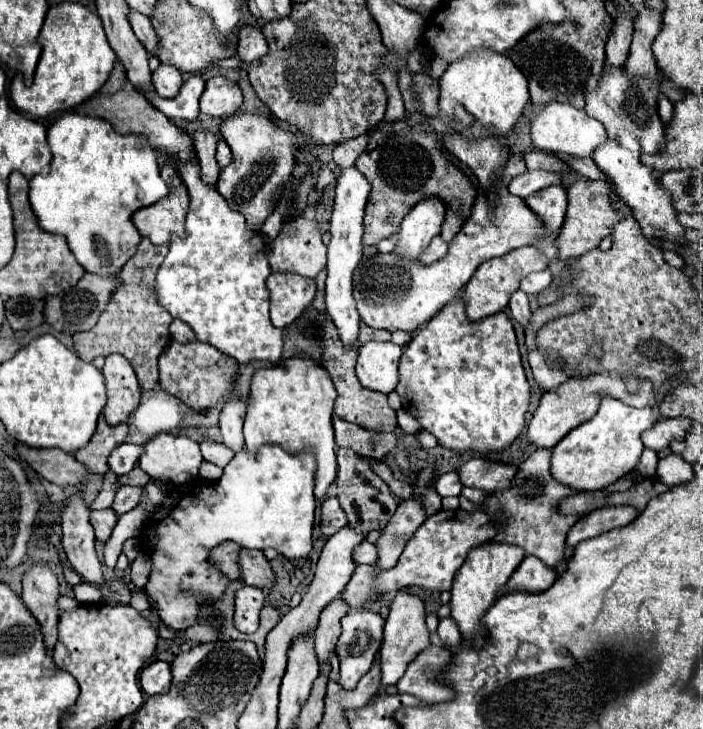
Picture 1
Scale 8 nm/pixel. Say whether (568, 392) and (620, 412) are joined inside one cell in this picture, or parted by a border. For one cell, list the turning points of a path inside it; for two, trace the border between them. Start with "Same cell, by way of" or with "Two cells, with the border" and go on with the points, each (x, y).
Two cells, with the border (568, 435), (569, 431), (588, 421), (599, 410), (599, 397), (602, 394), (613, 396), (638, 408), (648, 406), (656, 408)

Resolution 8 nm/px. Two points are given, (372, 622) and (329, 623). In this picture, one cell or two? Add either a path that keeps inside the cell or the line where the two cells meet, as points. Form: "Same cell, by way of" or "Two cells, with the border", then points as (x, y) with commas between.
Two cells, with the border (336, 650), (336, 644), (339, 640), (342, 631), (340, 620), (349, 611)

